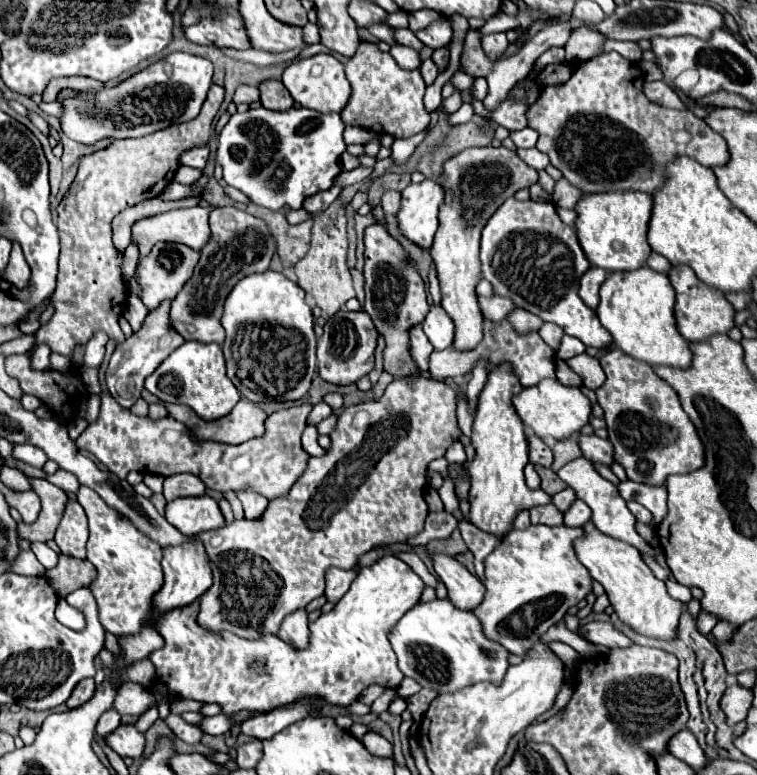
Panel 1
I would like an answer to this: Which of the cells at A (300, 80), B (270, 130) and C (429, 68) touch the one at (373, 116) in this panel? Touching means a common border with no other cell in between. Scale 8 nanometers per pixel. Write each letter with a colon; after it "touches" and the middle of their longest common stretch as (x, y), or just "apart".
A: touches (350, 88)
B: touches (342, 118)
C: touches (422, 77)

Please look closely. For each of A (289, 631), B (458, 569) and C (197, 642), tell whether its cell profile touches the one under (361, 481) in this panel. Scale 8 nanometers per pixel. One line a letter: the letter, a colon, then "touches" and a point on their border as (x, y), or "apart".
A: touches (288, 614)
B: apart
C: touches (227, 630)

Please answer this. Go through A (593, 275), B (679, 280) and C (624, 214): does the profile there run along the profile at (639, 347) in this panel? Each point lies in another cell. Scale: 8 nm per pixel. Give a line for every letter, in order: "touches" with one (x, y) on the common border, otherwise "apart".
A: touches (599, 289)
B: touches (673, 309)
C: touches (626, 270)

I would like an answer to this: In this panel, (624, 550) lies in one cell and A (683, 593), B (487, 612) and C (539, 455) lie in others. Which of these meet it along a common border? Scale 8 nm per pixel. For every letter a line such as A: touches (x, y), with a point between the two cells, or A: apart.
A: touches (672, 596)
B: touches (577, 555)
C: apart

